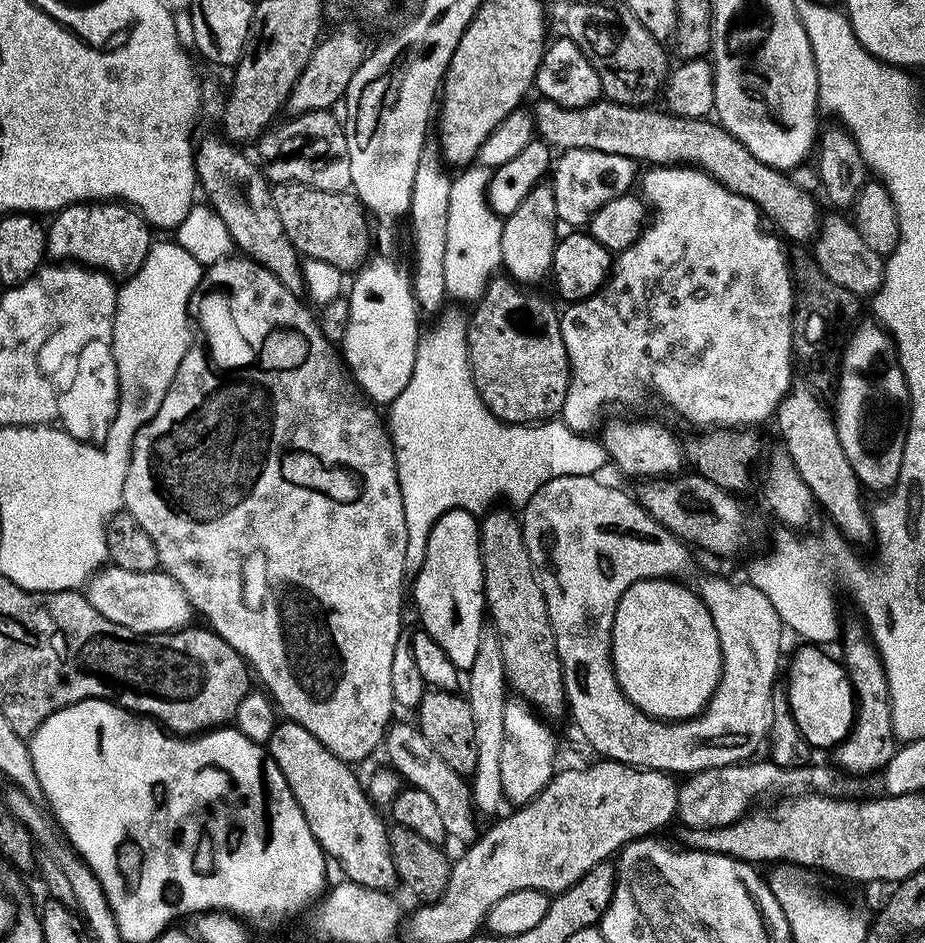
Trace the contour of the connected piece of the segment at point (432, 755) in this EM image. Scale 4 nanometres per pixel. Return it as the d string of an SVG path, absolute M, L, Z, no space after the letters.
M396 723L389 725L384 739L384 751L386 750L392 770L407 785L425 790L426 794L434 799L449 839L460 840L462 844L471 843L478 834L474 820L476 811L472 803L471 785L461 773L442 761L442 758L435 753L434 746L430 745L417 725Z

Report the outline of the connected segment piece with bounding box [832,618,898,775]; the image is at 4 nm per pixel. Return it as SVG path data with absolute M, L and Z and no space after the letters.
M861 619L846 620L841 629L842 663L851 680L853 695L856 698L856 717L850 735L843 743L833 749L835 762L847 775L879 773L889 764L896 753L898 741L893 730L892 703L890 702L889 683L886 682L885 668L880 655L871 642L867 627Z

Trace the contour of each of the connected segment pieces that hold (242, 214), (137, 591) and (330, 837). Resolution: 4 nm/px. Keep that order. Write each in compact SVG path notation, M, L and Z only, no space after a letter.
M223 135L208 136L195 145L196 178L202 189L202 196L218 218L225 223L235 247L245 257L262 265L286 290L300 294L305 291L302 257L286 238L278 210L274 210L270 181L255 163L240 156L241 149Z
M105 566L88 581L86 595L90 606L118 626L135 632L176 632L193 623L194 609L182 586L163 570L139 572Z
M290 719L277 723L266 751L274 758L278 770L282 770L282 778L286 778L306 818L306 826L310 826L310 834L314 834L325 857L331 863L333 860L344 871L343 875L356 884L367 888L395 889L398 881L388 841L389 825L384 824L383 818L376 813L379 812L377 805L369 800L362 780L352 773L353 765L330 754L330 750L318 742L310 730Z

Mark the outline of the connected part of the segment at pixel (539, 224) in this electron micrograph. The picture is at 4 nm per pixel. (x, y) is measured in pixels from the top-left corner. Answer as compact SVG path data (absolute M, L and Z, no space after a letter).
M541 182L526 194L514 214L503 217L501 226L501 265L503 271L517 284L525 286L539 285L539 280L549 279L554 250L558 239L558 206L554 206L554 190L551 183Z

